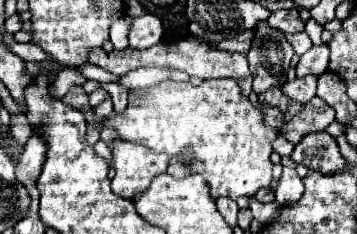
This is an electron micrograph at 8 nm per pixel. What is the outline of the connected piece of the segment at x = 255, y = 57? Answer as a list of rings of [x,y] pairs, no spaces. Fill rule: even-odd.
[[[259,21],[253,29],[255,41],[251,41],[251,49],[247,53],[249,69],[253,75],[253,91],[265,91],[275,85],[283,87],[287,81],[289,61],[293,57],[293,47],[285,39],[285,33],[267,25],[267,21]]]

